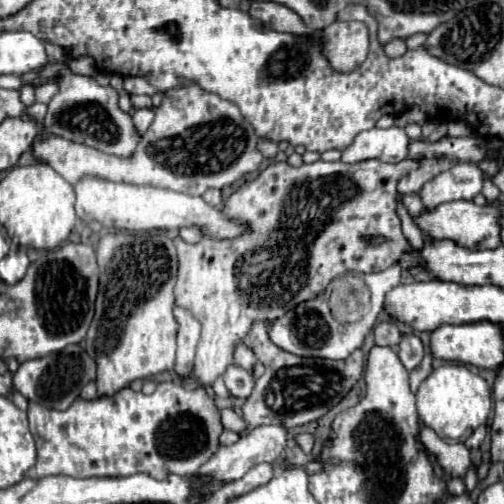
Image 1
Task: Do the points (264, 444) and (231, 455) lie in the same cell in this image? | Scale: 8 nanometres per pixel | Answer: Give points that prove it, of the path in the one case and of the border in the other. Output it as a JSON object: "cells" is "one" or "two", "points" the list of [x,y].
{"cells":"one","points":[[248,451]]}

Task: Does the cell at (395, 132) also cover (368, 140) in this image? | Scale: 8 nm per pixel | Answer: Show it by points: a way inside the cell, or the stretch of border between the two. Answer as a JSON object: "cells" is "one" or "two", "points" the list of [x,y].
{"cells":"one","points":[[381,140]]}

